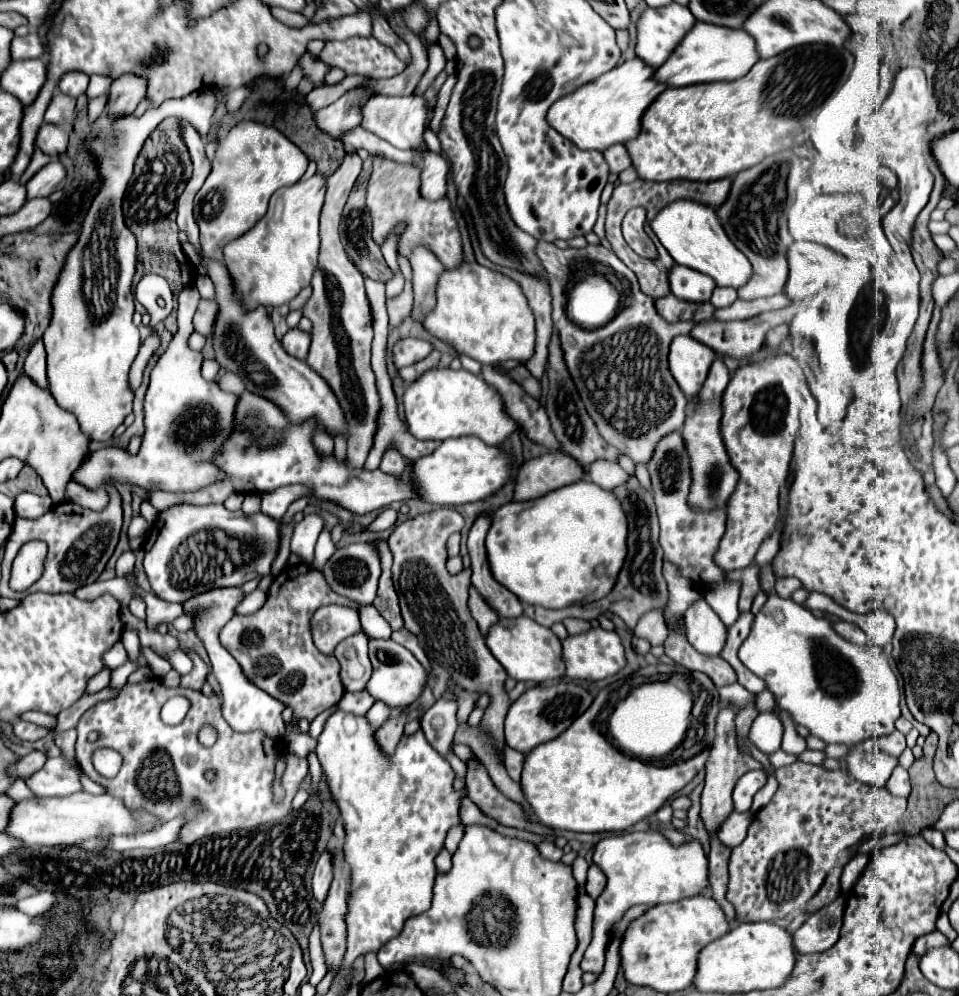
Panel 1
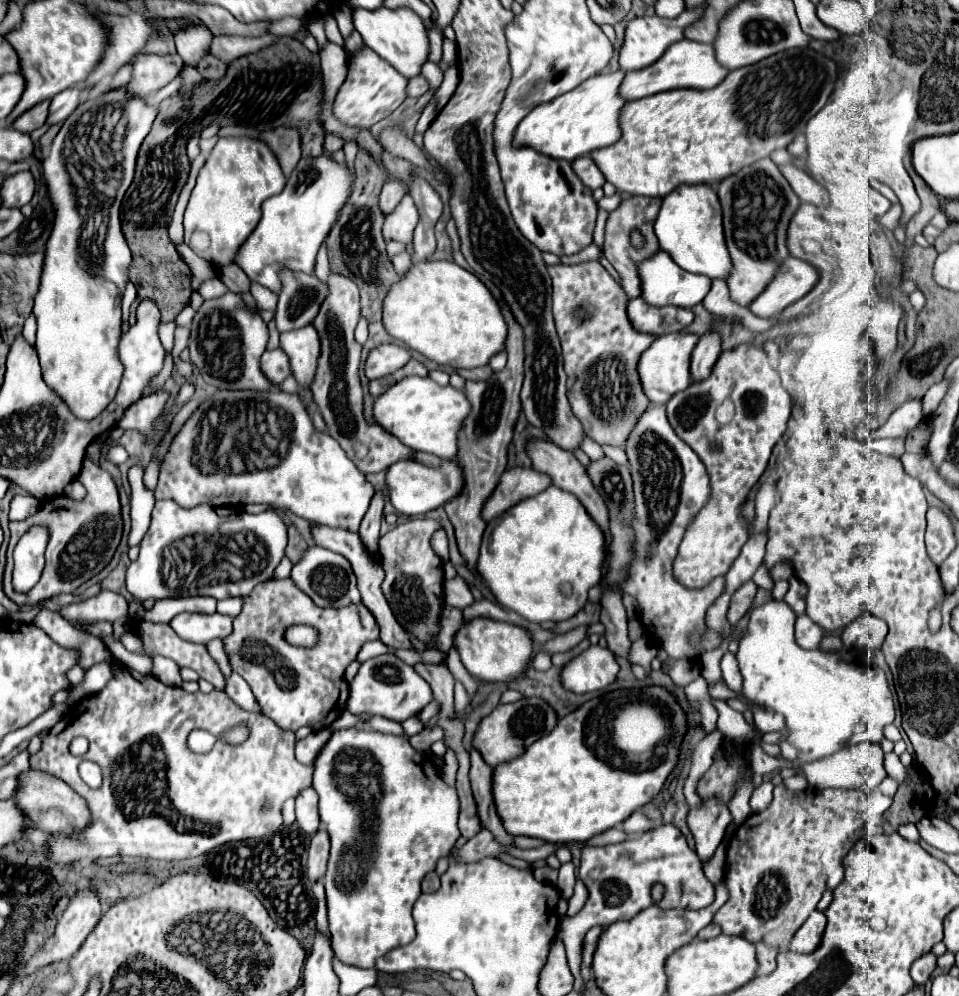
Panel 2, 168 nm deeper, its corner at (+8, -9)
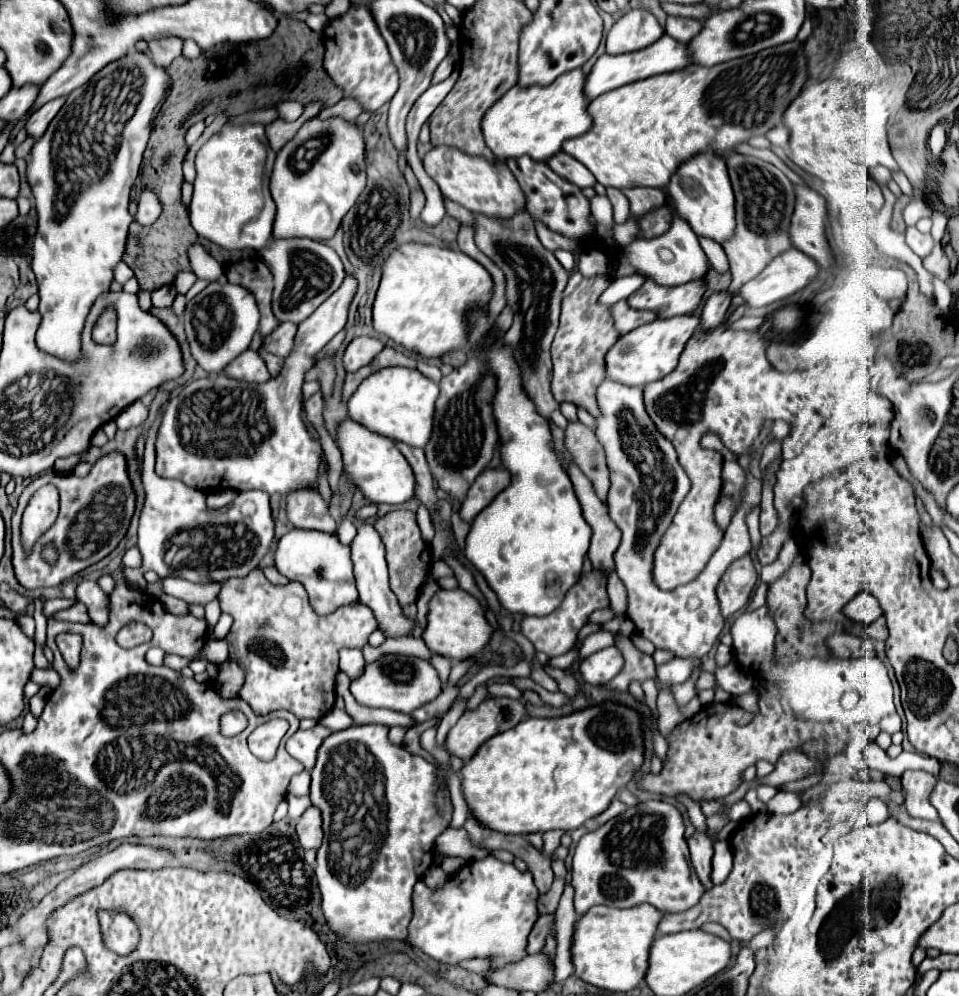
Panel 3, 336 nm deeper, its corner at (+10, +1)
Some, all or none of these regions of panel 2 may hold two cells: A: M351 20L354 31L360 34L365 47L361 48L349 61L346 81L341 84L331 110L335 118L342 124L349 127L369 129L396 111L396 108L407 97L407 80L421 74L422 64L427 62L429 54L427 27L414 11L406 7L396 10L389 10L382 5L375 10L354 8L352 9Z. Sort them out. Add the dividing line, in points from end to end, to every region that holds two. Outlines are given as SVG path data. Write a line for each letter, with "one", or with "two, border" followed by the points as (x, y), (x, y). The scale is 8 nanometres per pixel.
A: two, border (365, 47), (369, 47), (381, 58), (385, 59), (407, 79)

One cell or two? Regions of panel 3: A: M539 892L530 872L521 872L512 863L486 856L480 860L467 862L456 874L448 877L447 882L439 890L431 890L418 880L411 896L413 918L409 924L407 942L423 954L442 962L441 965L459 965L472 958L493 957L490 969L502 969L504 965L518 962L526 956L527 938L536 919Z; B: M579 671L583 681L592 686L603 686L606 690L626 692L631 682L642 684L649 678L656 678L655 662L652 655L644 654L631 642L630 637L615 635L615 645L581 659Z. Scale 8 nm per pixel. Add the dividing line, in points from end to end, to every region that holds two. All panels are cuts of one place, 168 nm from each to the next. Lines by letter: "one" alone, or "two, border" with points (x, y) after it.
A: one
B: two, border (615, 645), (623, 657), (623, 665), (619, 673), (609, 682), (605, 683)

